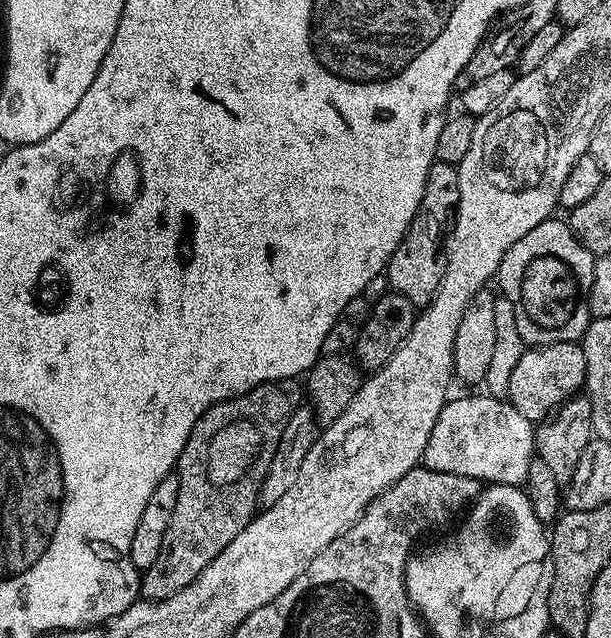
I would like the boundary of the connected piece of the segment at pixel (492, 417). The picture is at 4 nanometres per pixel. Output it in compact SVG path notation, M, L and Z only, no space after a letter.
M454 396L446 400L443 411L439 411L439 419L435 419L431 439L427 439L424 468L470 477L489 485L524 486L527 467L531 467L535 456L534 422L519 415L519 411L515 411L508 400L484 396Z

